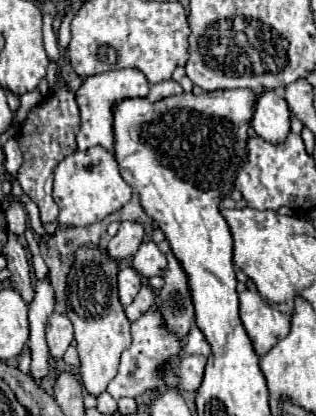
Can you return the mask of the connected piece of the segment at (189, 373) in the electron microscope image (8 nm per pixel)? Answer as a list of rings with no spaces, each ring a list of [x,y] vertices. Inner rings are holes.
[[[183,356],[179,366],[177,366],[179,388],[195,392],[201,386],[205,364],[207,364],[205,356]]]

